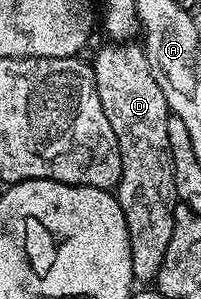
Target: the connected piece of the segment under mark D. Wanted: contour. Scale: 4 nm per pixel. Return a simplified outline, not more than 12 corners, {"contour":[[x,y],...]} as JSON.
{"contour":[[144,48],[91,61],[121,152],[133,279],[153,283],[179,206],[167,99]]}

